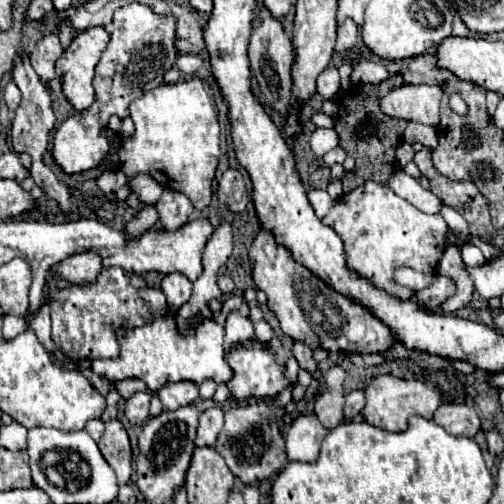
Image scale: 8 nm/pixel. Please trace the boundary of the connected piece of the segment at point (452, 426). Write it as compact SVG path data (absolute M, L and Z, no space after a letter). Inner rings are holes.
M445 403L435 411L433 421L455 437L473 439L481 431L481 421L475 409L461 403Z

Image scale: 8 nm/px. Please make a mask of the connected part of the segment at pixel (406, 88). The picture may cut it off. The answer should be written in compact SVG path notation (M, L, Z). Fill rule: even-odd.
M401 85L389 91L381 99L381 111L389 117L425 123L431 127L439 125L439 103L441 103L439 85Z

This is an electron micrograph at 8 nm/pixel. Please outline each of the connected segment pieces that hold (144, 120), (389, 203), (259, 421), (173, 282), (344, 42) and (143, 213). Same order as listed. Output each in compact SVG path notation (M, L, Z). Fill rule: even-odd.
M193 79L159 85L131 101L129 111L135 123L135 133L125 139L119 149L125 175L149 173L163 187L185 193L195 209L207 209L213 199L213 179L221 147L215 103L203 81Z
M367 181L347 195L341 195L331 211L323 217L345 245L347 265L359 275L371 279L379 289L399 297L413 299L415 291L393 281L397 269L411 267L421 273L435 273L439 257L447 247L447 223L441 215L427 215L403 197L395 195L389 185Z
M253 401L247 405L231 407L225 413L225 427L217 437L215 449L225 457L233 475L237 475L245 485L273 477L287 463L283 435L275 423L271 407L265 401Z
M171 273L171 275L165 275L165 279L161 283L161 291L165 293L167 303L173 309L179 309L181 305L185 305L191 299L193 283L187 277L183 277L181 273Z
M347 19L343 25L339 25L337 29L337 45L335 45L335 51L339 55L347 55L353 47L355 47L355 37L359 35L357 31L357 25L355 21Z
M145 205L145 207L127 223L125 235L137 237L137 235L149 231L157 221L159 221L159 211L157 211L153 205Z

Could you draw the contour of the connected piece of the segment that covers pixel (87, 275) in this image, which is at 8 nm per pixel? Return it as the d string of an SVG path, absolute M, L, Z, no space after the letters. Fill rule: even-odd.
M95 253L71 255L55 267L55 273L59 279L65 279L65 281L77 283L77 285L91 283L99 271L101 271L101 257Z

